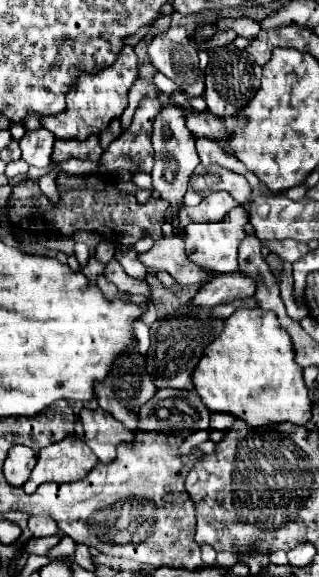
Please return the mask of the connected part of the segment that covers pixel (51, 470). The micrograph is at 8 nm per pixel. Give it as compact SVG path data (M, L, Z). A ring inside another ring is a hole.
M69 435L61 443L43 447L37 457L37 465L31 471L27 483L23 485L25 493L35 493L43 483L71 483L79 481L97 465L97 455L85 445L85 441Z

